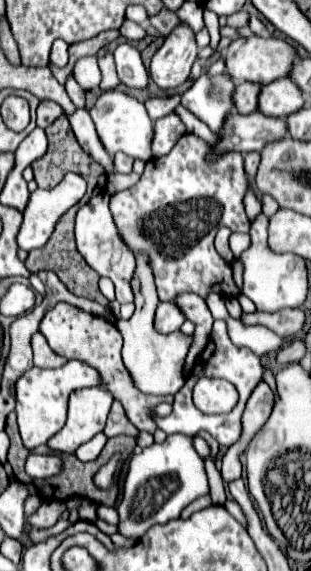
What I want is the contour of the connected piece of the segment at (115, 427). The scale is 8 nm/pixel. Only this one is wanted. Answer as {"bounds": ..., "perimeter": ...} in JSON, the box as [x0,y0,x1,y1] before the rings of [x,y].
{"bounds":[104,402,140,438],"perimeter":[[[114,402],[112,404],[112,410],[108,414],[108,422],[106,422],[104,434],[108,438],[120,436],[120,434],[126,434],[126,436],[134,436],[136,438],[140,434],[140,430],[126,418],[126,412],[122,410],[122,404],[120,402]]]}

